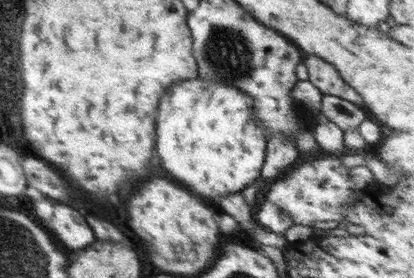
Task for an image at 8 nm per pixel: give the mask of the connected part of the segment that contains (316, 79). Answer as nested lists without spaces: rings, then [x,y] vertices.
[[[304,56],[304,62],[309,72],[308,80],[320,93],[348,100],[367,111],[362,96],[338,76],[334,66],[330,66],[325,60],[316,60],[312,56]]]

